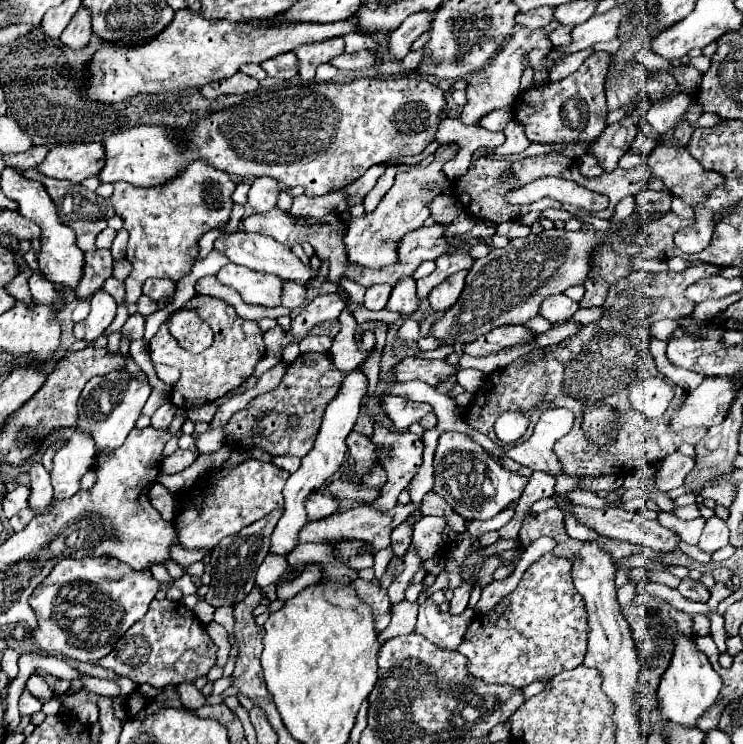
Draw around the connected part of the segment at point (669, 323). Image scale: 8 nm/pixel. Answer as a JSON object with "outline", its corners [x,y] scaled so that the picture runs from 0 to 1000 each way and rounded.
{"outline":[[[894,429],[884,431],[884,435],[879,438],[879,452],[900,460],[903,457],[903,450],[907,444],[914,438],[914,434],[906,429]]]}

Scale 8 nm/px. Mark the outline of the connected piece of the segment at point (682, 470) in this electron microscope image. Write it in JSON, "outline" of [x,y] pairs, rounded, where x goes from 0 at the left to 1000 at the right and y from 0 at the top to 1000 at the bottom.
{"outline":[[[908,608],[903,613],[898,613],[887,629],[884,629],[884,637],[882,637],[882,653],[890,659],[890,661],[900,661],[906,656],[914,656],[919,651],[919,642],[933,632],[935,621],[933,616],[917,610],[917,608]]]}

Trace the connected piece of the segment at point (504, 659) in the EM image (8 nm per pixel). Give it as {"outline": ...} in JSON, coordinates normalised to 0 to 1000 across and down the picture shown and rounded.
{"outline":[[[739,742],[707,766],[696,790],[664,820],[642,825],[615,876],[629,882],[629,901],[654,919],[688,919],[704,925],[715,917],[742,914],[747,906],[777,898],[790,876],[790,847],[790,820],[785,820],[785,801],[769,782],[769,755]]]}

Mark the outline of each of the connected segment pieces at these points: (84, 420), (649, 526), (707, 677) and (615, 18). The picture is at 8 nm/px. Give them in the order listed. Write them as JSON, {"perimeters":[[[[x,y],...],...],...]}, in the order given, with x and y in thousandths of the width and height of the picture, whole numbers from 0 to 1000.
{"perimeters":[[[[171,497],[149,500],[144,505],[128,505],[117,513],[104,540],[106,546],[104,578],[112,578],[125,586],[131,597],[131,608],[155,605],[168,594],[168,589],[179,578],[201,530],[203,530],[203,516],[198,511],[184,511]]],[[[747,669],[747,672],[755,680],[755,685],[771,685],[777,691],[779,702],[785,702],[790,710],[803,712],[806,718],[814,718],[817,723],[828,723],[828,726],[841,726],[841,728],[849,728],[849,731],[873,734],[873,737],[882,737],[882,739],[887,739],[892,745],[908,742],[911,739],[911,731],[917,728],[917,723],[906,712],[892,710],[884,699],[868,699],[868,696],[863,696],[860,688],[844,688],[838,683],[798,685],[798,683],[787,683],[787,680],[774,680],[766,672],[752,672],[752,669]]],[[[911,855],[908,860],[908,876],[903,884],[903,892],[898,898],[898,903],[892,906],[887,925],[884,925],[884,941],[887,941],[887,957],[890,965],[895,970],[906,970],[914,976],[927,976],[935,978],[938,968],[943,965],[943,960],[960,949],[968,938],[968,927],[970,927],[970,911],[968,906],[957,898],[952,882],[938,874],[933,858],[922,858],[922,855]]],[[[836,5],[836,8],[828,8],[825,13],[820,13],[817,19],[793,24],[790,30],[779,32],[769,40],[769,59],[763,59],[758,65],[744,65],[744,67],[752,67],[758,73],[771,73],[771,70],[787,67],[803,56],[830,51],[833,30],[841,16],[844,16],[844,5]]]]}

